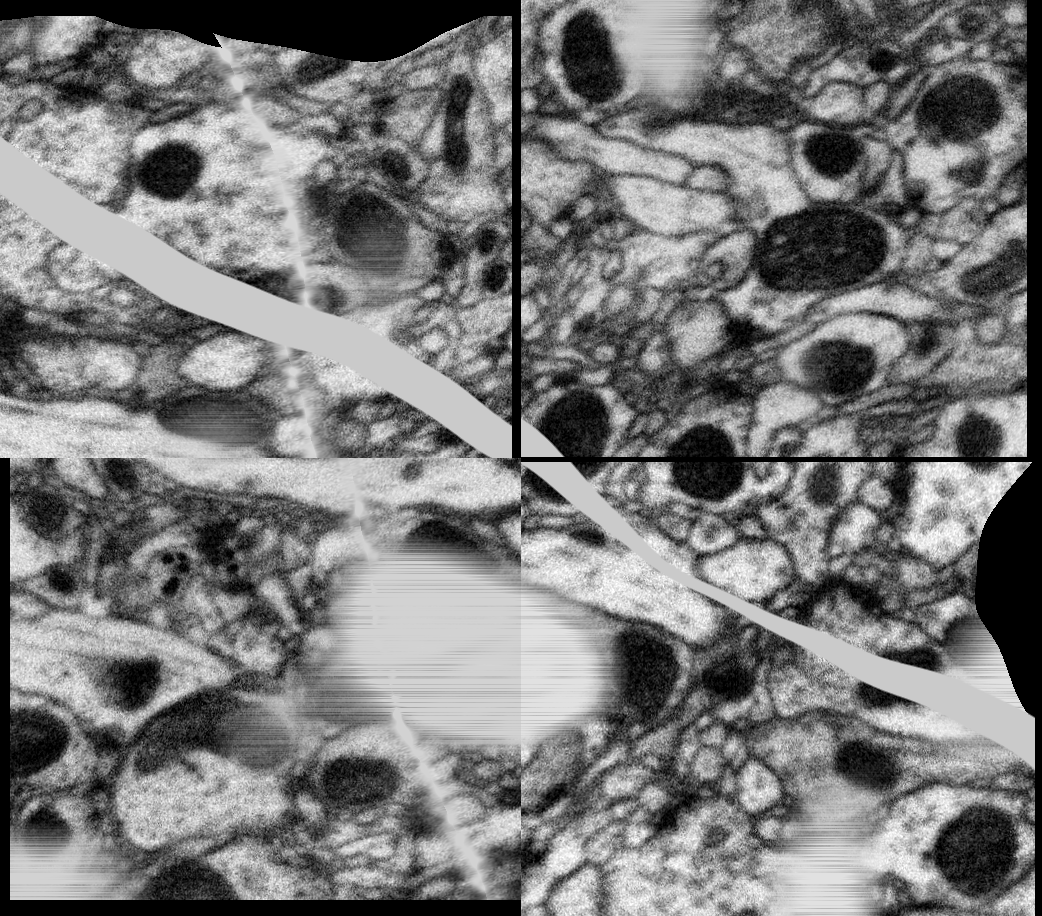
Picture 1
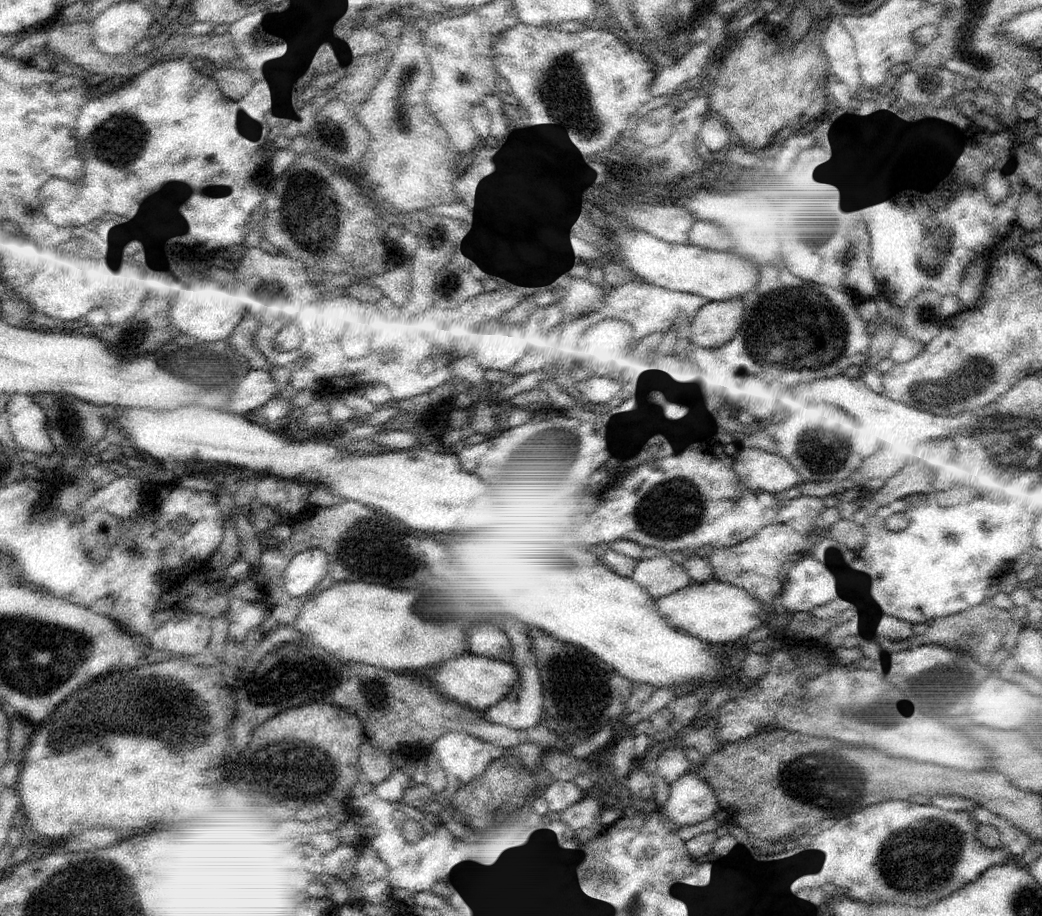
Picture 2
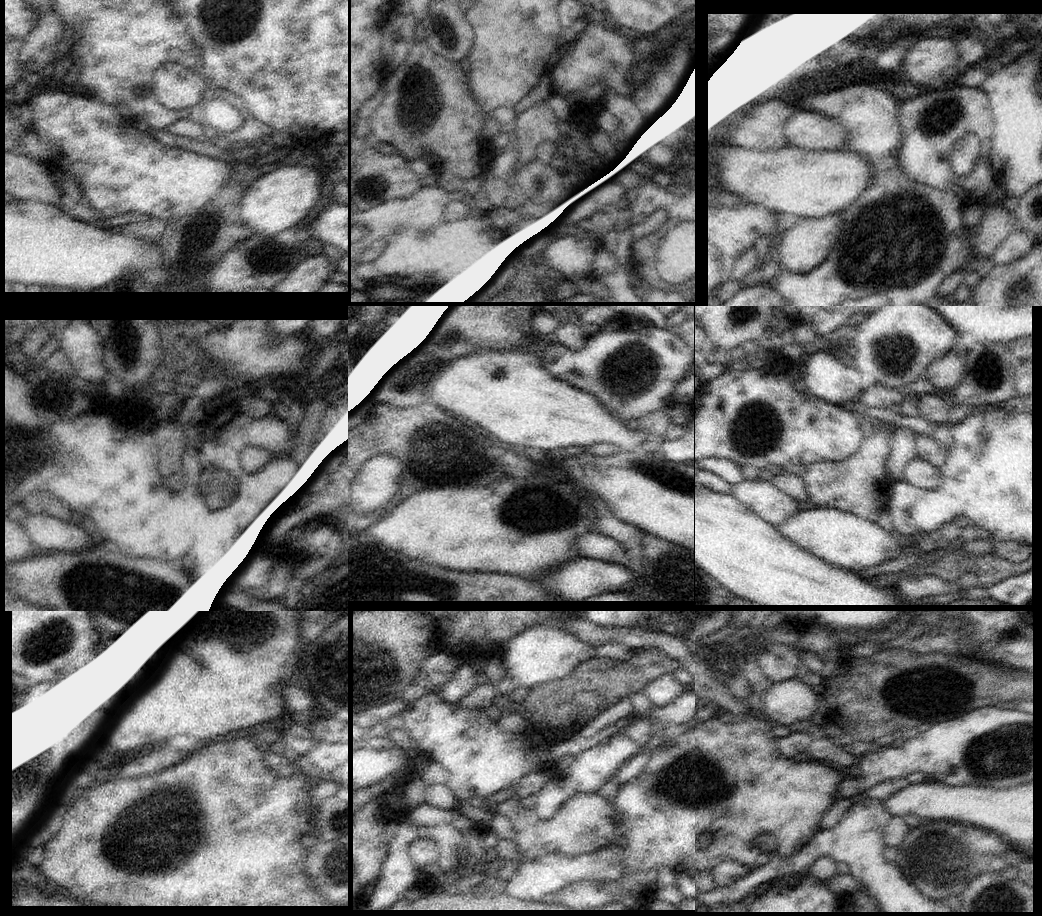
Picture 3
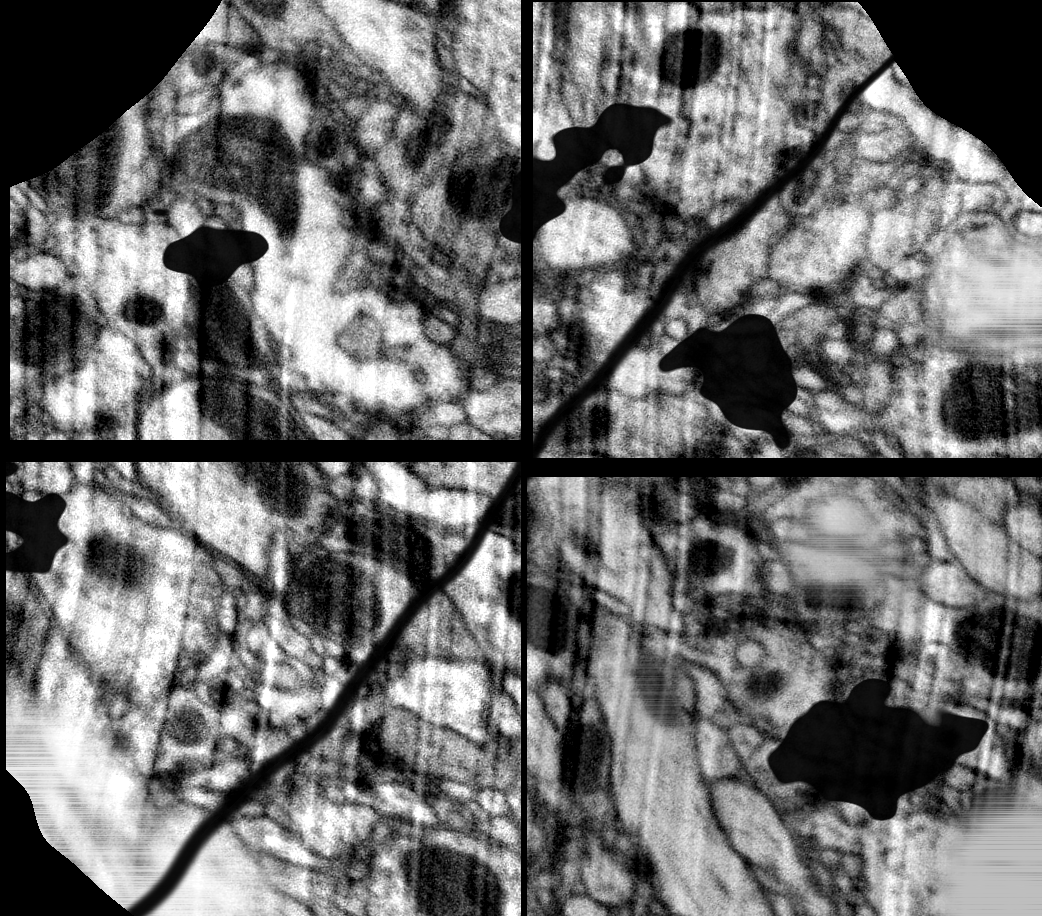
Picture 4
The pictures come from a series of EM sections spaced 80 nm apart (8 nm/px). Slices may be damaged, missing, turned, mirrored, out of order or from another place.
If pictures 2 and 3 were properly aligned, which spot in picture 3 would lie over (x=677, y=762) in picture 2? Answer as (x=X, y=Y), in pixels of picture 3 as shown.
(x=781, y=670)

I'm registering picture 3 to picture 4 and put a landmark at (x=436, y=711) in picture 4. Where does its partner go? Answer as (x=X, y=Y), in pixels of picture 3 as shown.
(x=555, y=664)

